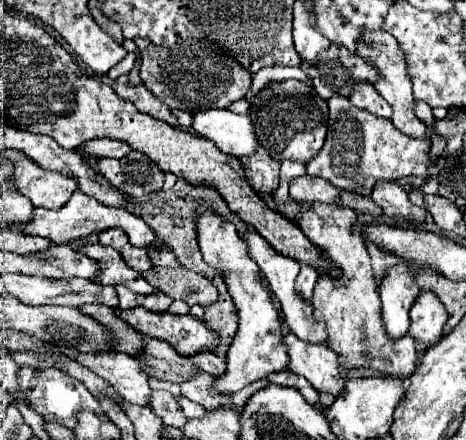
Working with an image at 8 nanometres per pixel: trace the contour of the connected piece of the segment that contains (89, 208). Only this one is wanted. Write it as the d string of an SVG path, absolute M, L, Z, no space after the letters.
M76 191L70 197L70 201L66 203L66 207L62 207L60 211L50 211L50 209L34 207L34 219L30 219L30 223L26 223L26 227L16 227L16 229L26 233L26 235L38 235L38 237L50 239L54 245L64 245L64 243L88 237L92 233L100 233L104 229L112 229L112 227L122 229L128 235L130 243L136 245L136 247L148 247L152 243L162 243L156 237L156 233L146 225L146 221L142 217L136 217L136 215L132 215L126 209L106 207L100 201L96 201L94 197L90 197L90 195L82 193L82 191Z

